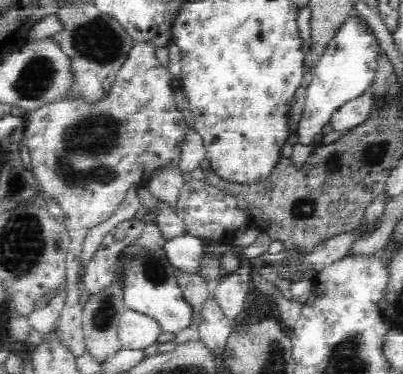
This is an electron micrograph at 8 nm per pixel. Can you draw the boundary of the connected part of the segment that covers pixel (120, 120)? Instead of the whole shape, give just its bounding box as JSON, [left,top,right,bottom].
[23,41,189,357]

